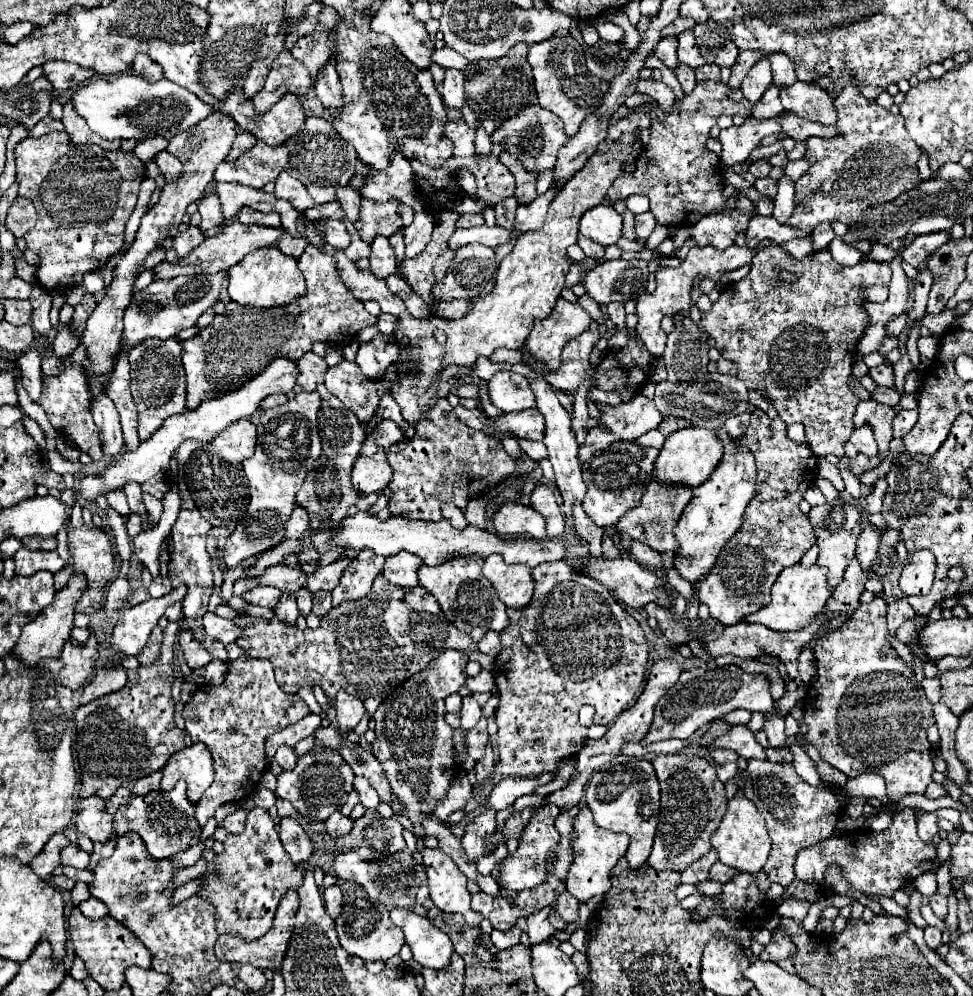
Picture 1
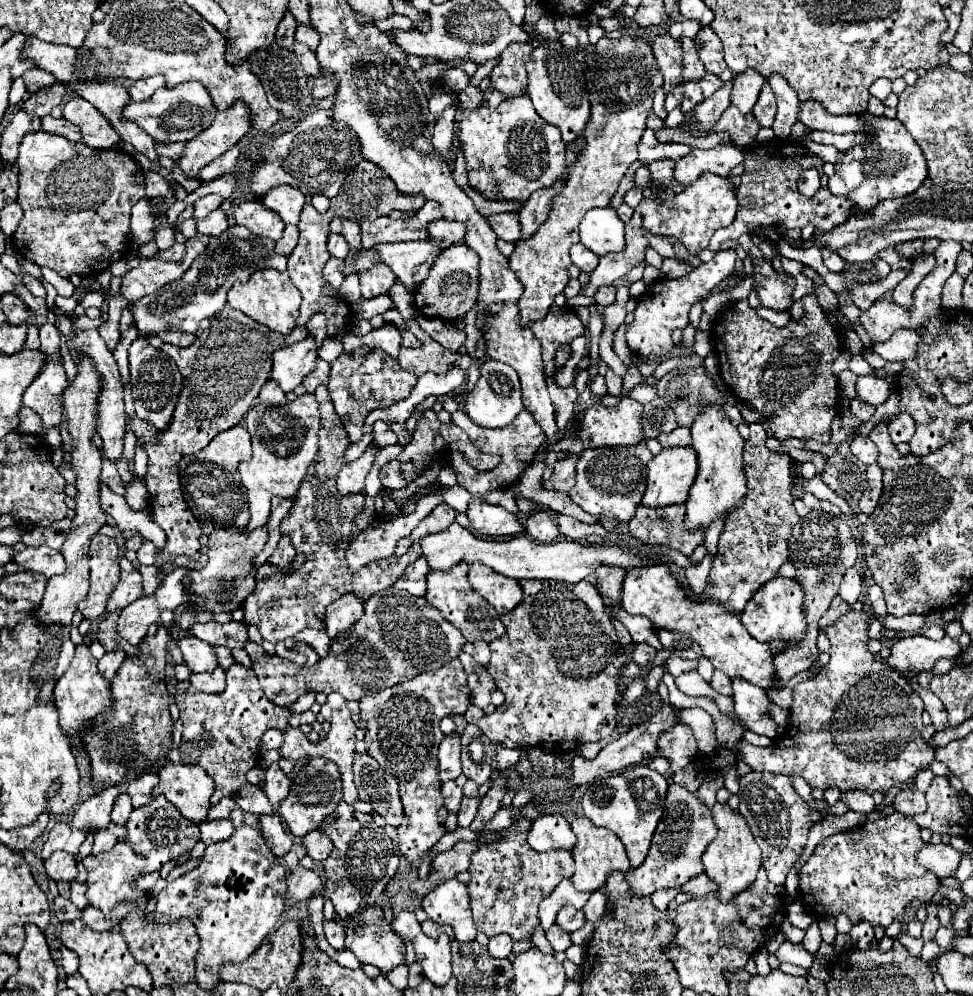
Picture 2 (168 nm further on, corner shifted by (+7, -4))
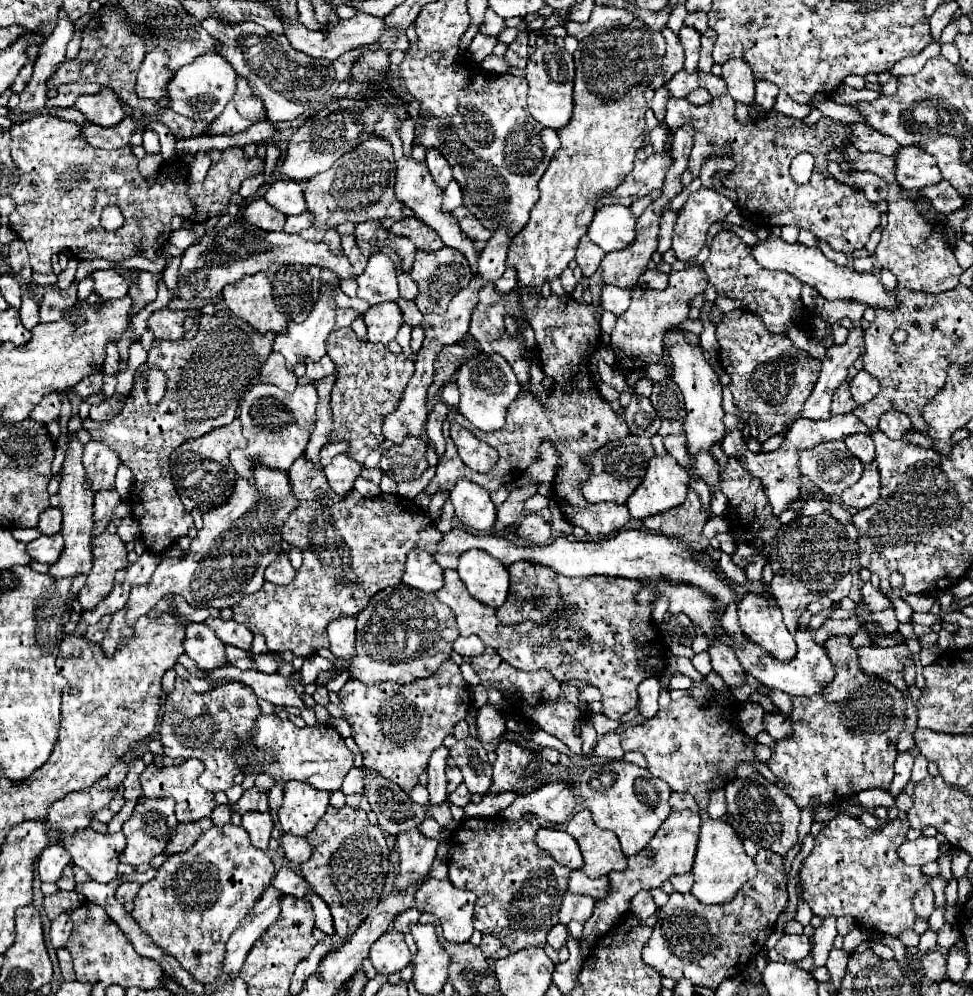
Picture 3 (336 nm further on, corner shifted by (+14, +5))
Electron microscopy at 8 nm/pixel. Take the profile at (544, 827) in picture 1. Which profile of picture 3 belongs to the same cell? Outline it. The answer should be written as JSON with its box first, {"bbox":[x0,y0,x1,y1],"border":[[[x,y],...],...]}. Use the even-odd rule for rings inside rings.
{"bbox":[536,828,584,870],"border":[[[540,828],[536,834],[536,844],[544,848],[548,856],[552,856],[556,862],[568,866],[570,870],[580,870],[584,866],[580,848],[576,840],[558,828]]]}

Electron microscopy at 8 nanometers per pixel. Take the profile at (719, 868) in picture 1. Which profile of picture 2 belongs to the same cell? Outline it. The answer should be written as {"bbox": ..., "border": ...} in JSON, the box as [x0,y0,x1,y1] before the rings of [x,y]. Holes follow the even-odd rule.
{"bbox":[683,873,717,897],"border":[[[699,873],[697,877],[689,879],[683,887],[683,891],[691,893],[693,897],[699,897],[699,895],[705,895],[705,893],[713,893],[717,889],[717,883],[713,879],[707,877],[707,873]]]}

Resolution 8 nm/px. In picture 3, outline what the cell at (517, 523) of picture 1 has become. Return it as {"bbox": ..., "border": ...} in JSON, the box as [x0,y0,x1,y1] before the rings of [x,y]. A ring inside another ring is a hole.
{"bbox":[450,478,496,532],"border":[[[460,478],[450,492],[450,500],[454,504],[456,518],[472,530],[492,532],[496,506],[490,500],[488,490],[480,488],[478,484]]]}

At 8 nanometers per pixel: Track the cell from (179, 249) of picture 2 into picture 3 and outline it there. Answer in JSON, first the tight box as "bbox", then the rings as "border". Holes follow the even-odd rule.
{"bbox":[164,258,180,290],"border":[[[172,258],[172,262],[164,270],[164,284],[170,290],[176,290],[176,286],[178,286],[178,264],[180,264],[180,258]]]}

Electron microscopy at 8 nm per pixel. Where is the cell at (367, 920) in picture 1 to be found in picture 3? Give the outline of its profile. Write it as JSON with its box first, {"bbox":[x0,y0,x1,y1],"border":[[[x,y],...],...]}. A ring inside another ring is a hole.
{"bbox":[370,930,412,976],"border":[[[396,930],[384,932],[382,938],[378,938],[370,948],[370,960],[378,974],[390,976],[394,972],[400,972],[412,962],[412,954],[404,942],[404,934]]]}

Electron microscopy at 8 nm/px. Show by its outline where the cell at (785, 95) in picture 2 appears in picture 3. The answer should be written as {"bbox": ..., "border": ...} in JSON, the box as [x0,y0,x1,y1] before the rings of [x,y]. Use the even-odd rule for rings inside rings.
{"bbox":[774,92,810,120],"border":[[[780,92],[774,110],[776,110],[776,112],[782,112],[782,114],[786,114],[786,116],[804,120],[804,118],[810,114],[810,104],[798,104],[798,102],[790,100],[790,96],[786,96],[786,92]]]}

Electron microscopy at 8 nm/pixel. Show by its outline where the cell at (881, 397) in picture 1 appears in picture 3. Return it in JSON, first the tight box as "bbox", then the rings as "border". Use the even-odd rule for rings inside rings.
{"bbox":[830,382,858,414],"border":[[[844,382],[842,388],[838,388],[838,392],[834,394],[830,412],[832,412],[832,414],[848,414],[848,412],[852,412],[856,406],[858,406],[858,404],[854,402],[854,398],[852,398],[852,394],[850,394],[850,386],[848,386],[848,382]]]}

